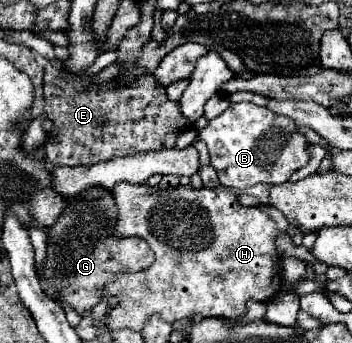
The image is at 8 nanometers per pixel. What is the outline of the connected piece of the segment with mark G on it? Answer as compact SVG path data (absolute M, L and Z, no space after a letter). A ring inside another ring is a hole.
M91 187L67 199L69 205L47 231L47 257L39 273L43 293L53 301L71 305L81 317L101 301L101 291L119 273L137 273L147 269L155 255L147 241L139 237L117 237L117 207L112 191Z

